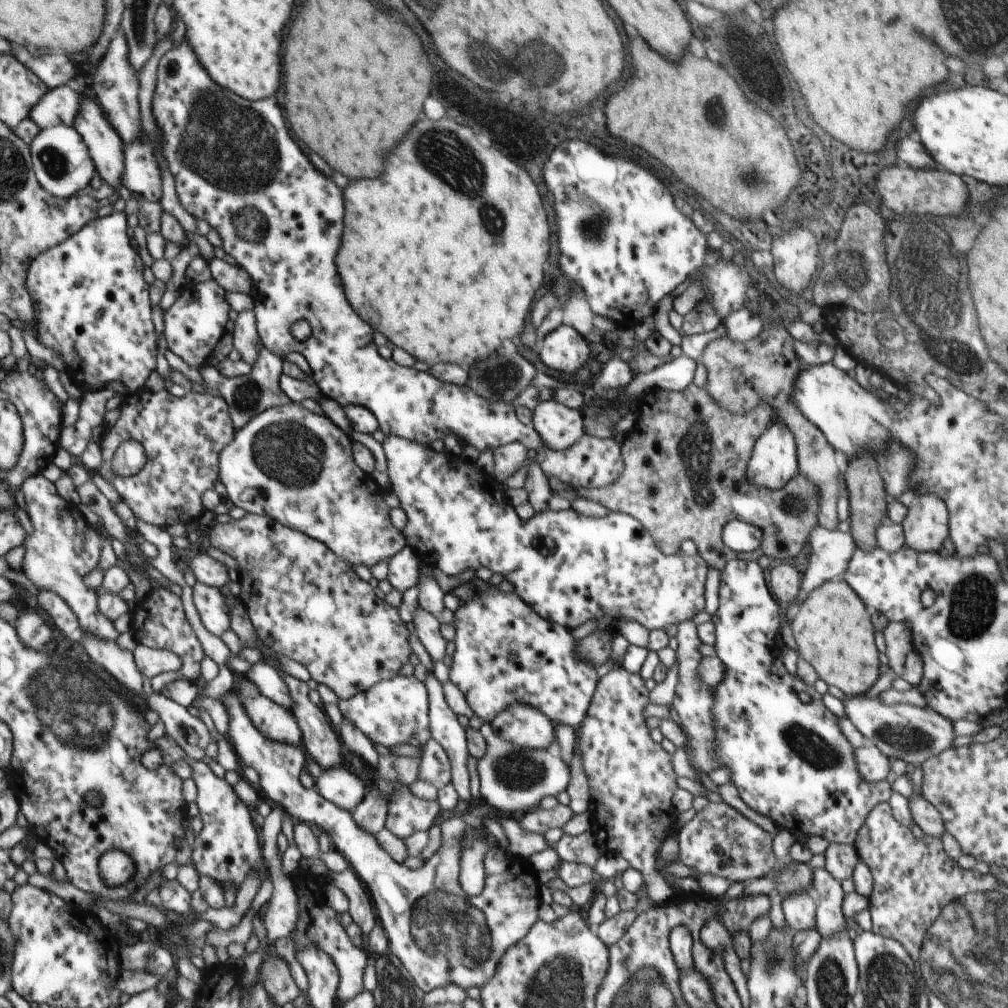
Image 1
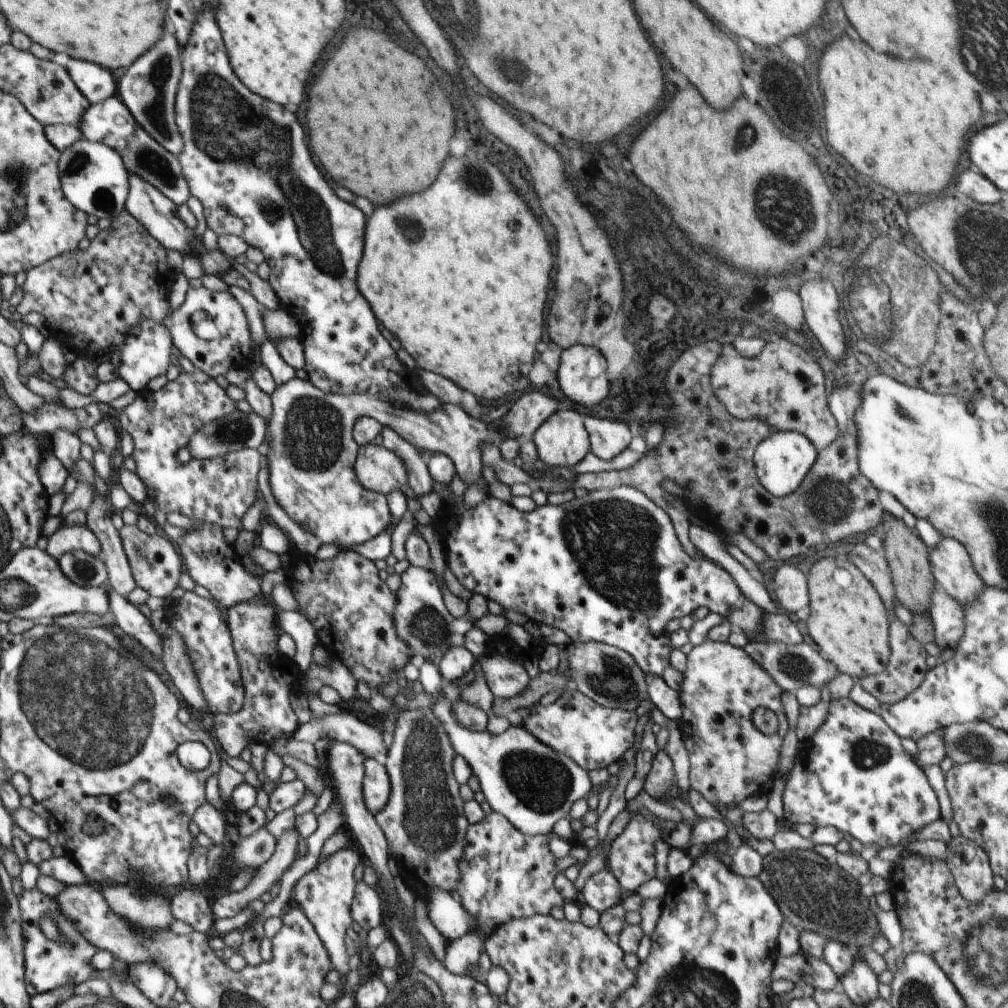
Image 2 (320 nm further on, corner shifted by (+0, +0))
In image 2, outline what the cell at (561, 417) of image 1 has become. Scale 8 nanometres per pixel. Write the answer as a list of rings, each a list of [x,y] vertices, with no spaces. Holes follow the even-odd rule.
[[[561,408],[551,414],[533,434],[539,459],[546,467],[576,466],[591,451],[583,416]]]

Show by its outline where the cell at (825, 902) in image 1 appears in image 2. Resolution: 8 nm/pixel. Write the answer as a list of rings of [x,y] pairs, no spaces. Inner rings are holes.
[[[863,951],[856,955],[851,970],[839,978],[845,993],[858,1007],[865,1007],[880,997],[878,993],[878,977],[861,959]]]

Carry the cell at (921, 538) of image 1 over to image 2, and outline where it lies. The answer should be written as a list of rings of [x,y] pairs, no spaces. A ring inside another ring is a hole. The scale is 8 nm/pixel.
[[[943,536],[937,547],[929,549],[929,559],[935,582],[963,607],[967,603],[972,603],[986,586],[971,564],[967,550],[956,539]]]

